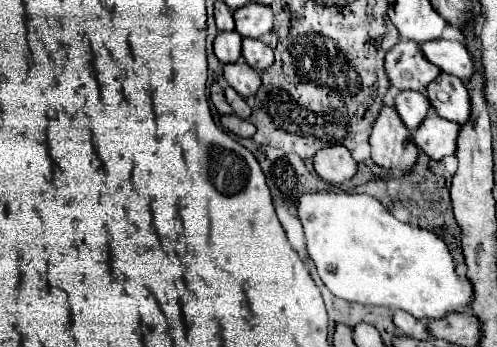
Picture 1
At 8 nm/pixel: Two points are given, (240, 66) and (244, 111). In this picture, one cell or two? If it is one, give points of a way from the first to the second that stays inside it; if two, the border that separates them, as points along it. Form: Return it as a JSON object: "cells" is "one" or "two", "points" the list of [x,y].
{"cells":"two","points":[[224,84],[230,85],[232,88],[234,88],[234,90],[236,90],[236,92],[238,92],[240,96],[242,96],[242,98],[246,99]]}

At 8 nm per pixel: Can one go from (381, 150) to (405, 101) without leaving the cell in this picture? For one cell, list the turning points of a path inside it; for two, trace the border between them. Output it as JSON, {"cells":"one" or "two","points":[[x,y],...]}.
{"cells":"two","points":[[393,107],[393,109],[398,113],[400,120],[404,123],[404,126],[407,126],[408,130],[411,130],[413,132]]}

